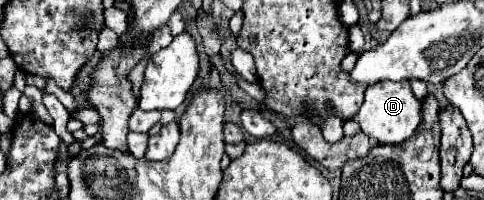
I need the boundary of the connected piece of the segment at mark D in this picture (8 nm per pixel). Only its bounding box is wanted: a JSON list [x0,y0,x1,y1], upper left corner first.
[354,81,422,143]

